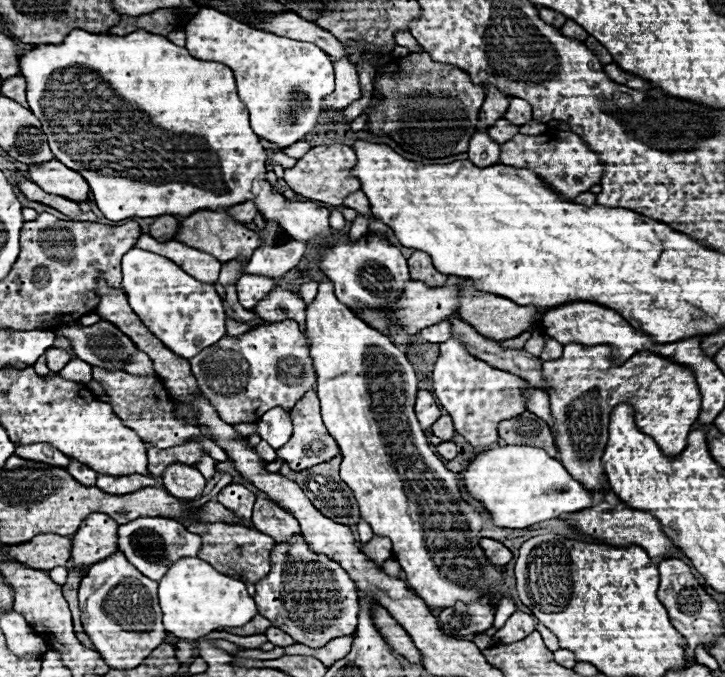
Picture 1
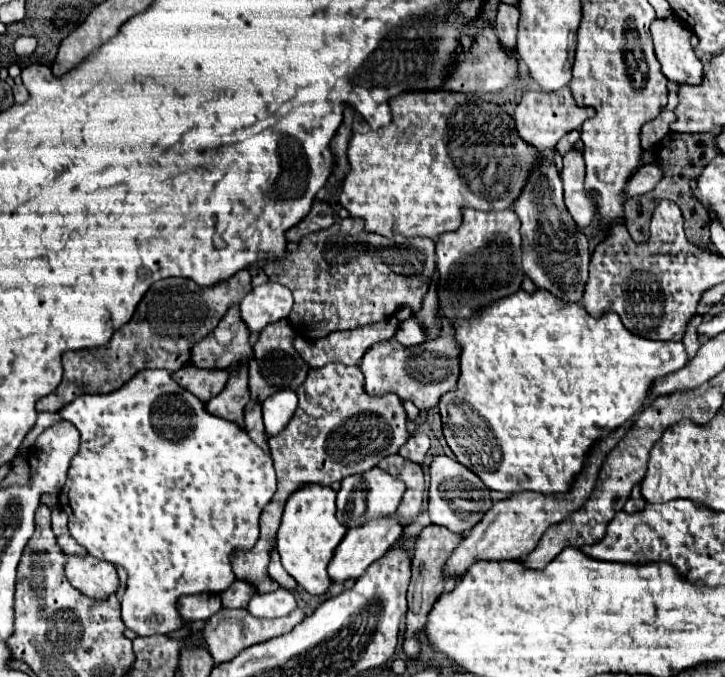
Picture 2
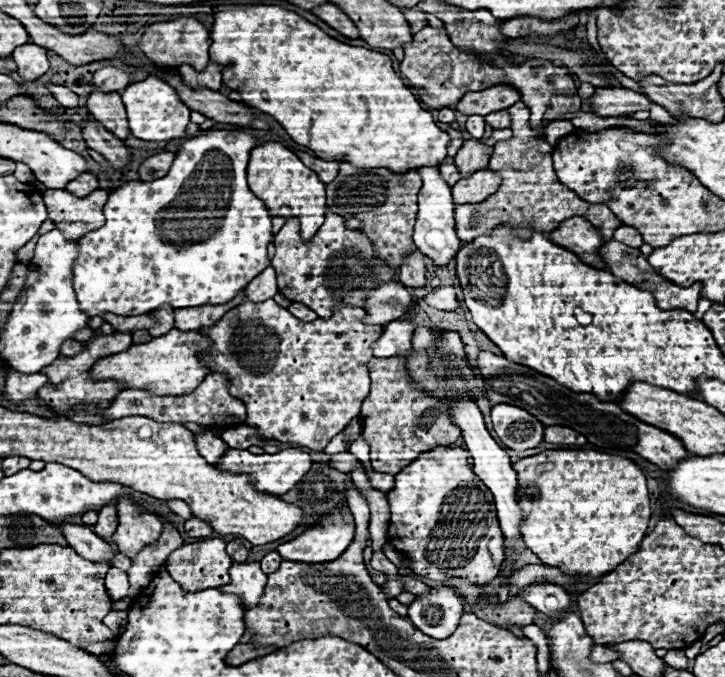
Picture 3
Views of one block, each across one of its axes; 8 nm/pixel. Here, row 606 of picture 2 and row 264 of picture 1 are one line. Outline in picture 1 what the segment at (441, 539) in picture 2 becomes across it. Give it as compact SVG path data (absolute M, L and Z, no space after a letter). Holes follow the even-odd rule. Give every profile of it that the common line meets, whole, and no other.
M414 252L408 260L410 266L410 278L424 282L426 286L442 286L446 282L446 274L440 274L434 266L430 256L426 256L424 252Z

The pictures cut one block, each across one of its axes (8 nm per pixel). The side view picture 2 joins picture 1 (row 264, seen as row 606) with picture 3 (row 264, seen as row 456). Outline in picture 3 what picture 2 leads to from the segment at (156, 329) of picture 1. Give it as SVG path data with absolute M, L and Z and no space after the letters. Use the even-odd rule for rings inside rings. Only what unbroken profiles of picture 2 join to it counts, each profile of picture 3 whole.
M212 130L180 144L164 178L154 182L122 182L108 194L104 226L78 240L78 260L72 268L74 290L80 308L92 318L112 312L118 316L148 314L160 304L188 308L202 304L226 304L270 266L268 242L272 240L272 216L246 184L246 164L252 148L260 144L250 132ZM188 220L188 224L166 224Z

